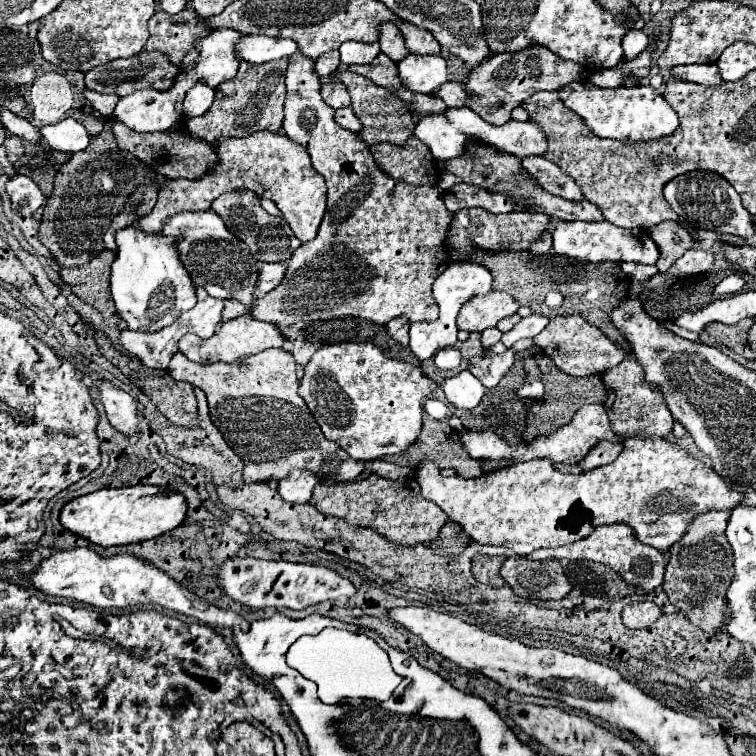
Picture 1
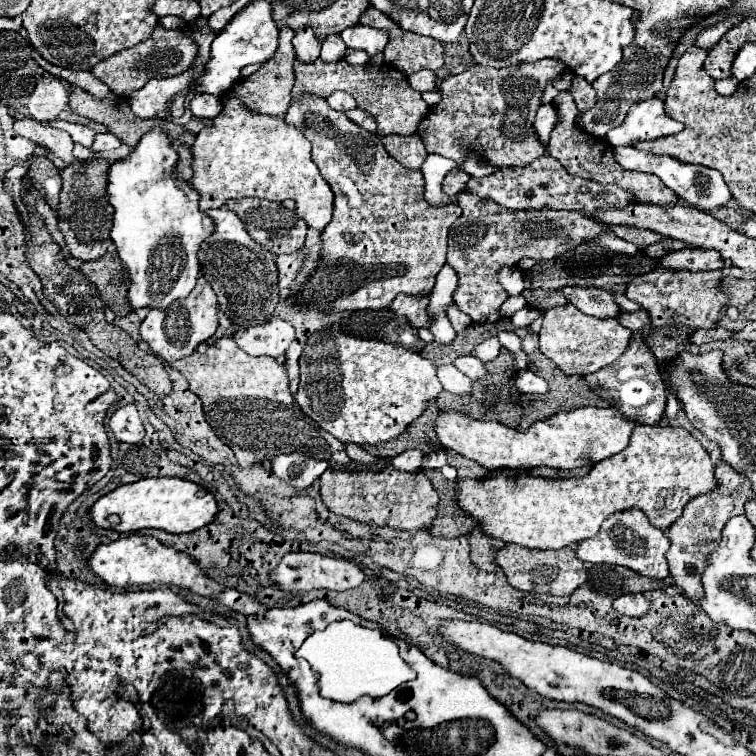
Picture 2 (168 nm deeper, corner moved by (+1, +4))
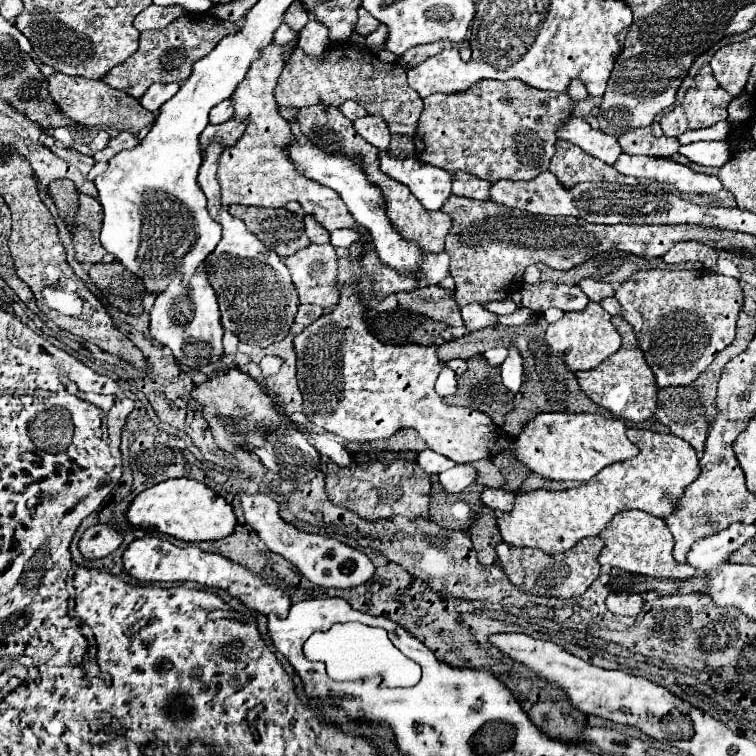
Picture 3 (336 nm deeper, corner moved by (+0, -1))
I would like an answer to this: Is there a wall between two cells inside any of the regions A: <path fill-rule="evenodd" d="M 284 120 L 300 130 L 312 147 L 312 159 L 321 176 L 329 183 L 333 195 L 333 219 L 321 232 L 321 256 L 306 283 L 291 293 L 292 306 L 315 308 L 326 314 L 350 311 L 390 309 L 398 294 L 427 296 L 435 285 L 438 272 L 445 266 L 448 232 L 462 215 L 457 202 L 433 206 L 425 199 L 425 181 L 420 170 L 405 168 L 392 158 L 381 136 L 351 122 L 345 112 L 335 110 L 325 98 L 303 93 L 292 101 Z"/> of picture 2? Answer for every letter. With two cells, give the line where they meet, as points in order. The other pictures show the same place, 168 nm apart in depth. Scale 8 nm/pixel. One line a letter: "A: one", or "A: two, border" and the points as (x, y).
A: one

